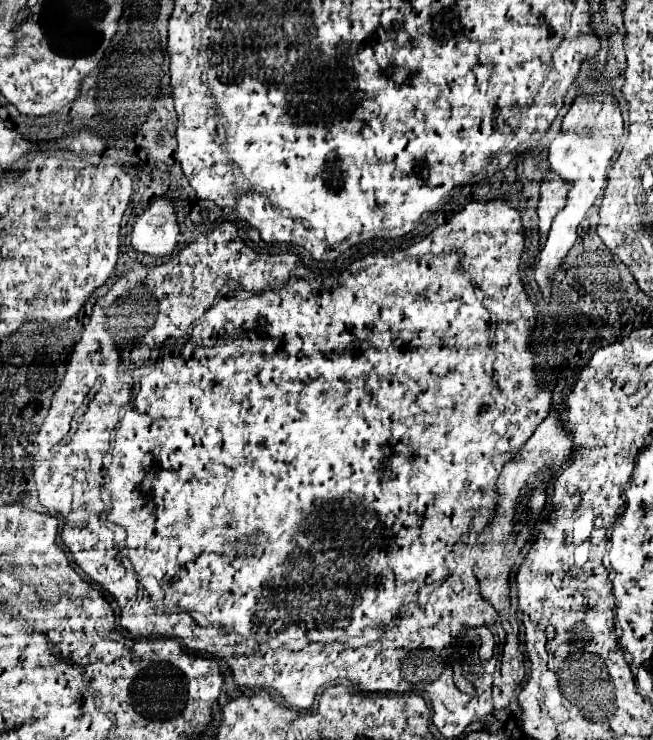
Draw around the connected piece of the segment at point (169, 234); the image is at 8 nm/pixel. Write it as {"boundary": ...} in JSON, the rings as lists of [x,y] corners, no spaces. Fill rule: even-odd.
{"boundary":[[[158,198],[152,206],[138,216],[132,230],[132,248],[156,258],[168,256],[176,248],[178,222],[174,202]]]}

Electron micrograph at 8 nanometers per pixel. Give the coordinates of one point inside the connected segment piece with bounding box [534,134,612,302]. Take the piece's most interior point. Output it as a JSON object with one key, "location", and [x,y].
{"location":[577,157]}

